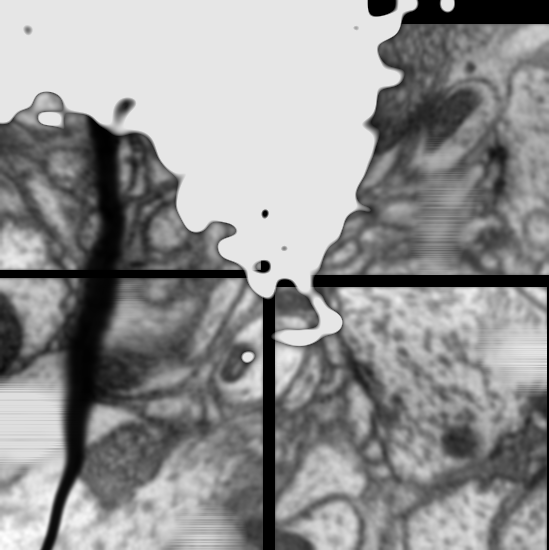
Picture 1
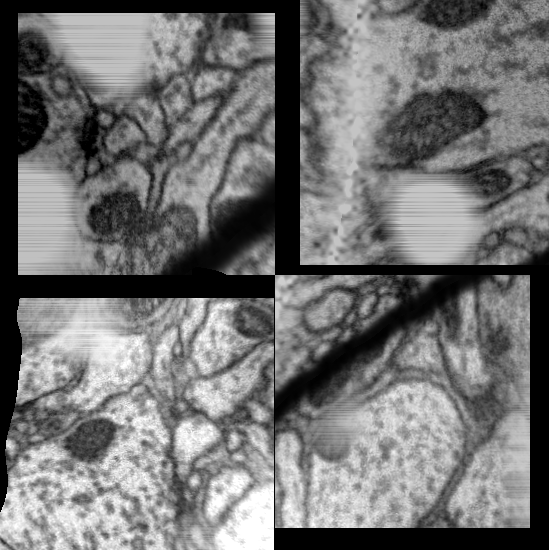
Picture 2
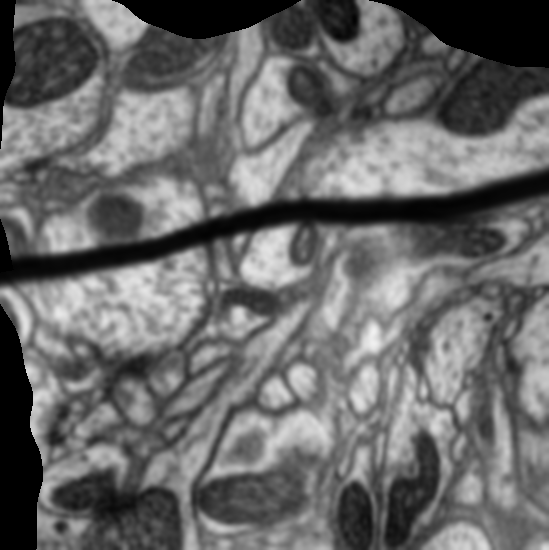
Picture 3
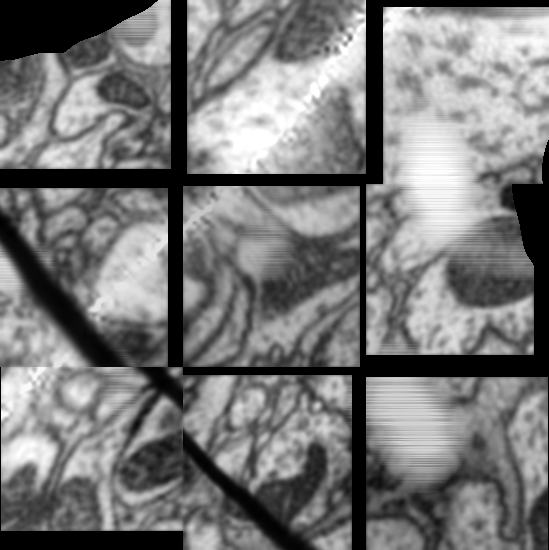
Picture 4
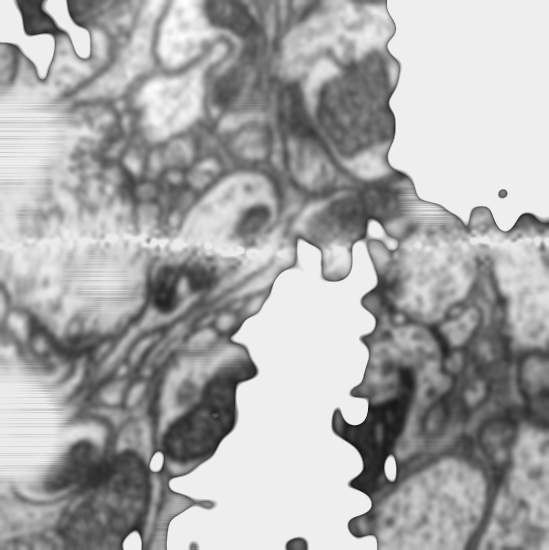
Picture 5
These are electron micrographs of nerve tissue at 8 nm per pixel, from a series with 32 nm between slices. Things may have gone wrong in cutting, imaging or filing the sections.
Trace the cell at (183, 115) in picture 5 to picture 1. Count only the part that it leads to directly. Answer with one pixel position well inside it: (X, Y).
(336, 467)

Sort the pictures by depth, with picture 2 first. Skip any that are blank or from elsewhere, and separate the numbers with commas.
2, 3, 1, 4, 5

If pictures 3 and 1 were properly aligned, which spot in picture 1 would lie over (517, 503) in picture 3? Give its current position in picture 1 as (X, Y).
(1, 156)

